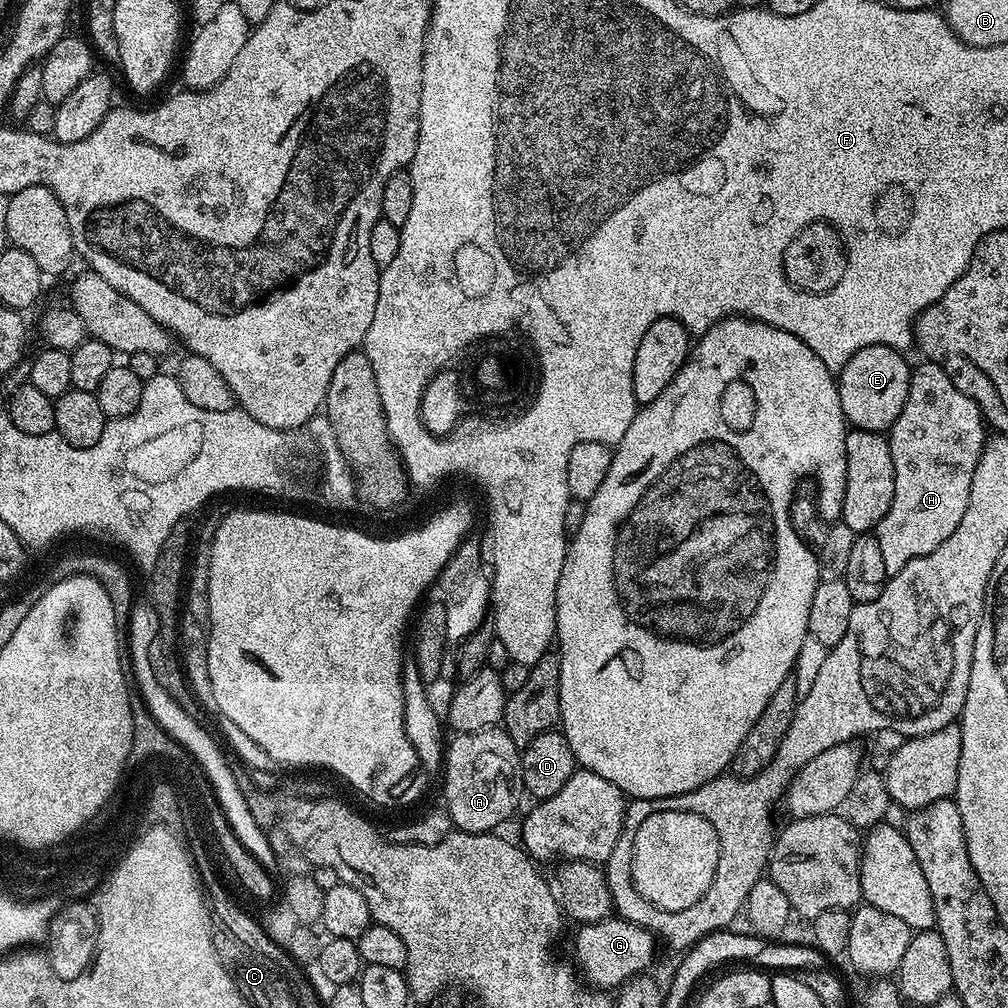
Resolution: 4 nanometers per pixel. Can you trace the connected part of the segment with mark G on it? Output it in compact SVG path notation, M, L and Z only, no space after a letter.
M609 918L593 924L581 924L575 930L576 937L572 940L572 952L576 955L574 964L589 985L600 990L616 990L631 976L639 976L651 969L648 967L656 956L658 941L642 926L629 920Z

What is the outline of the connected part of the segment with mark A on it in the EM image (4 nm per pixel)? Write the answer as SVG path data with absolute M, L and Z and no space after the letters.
M497 726L495 728L487 728L481 732L461 732L453 735L451 739L447 741L446 751L444 753L444 762L442 765L442 777L444 776L444 801L442 801L443 807L450 814L453 825L461 832L492 832L499 824L504 824L512 816L512 811L516 808L516 788L521 787L520 783L520 754L521 749L511 738L508 737L508 733L504 731L503 727Z

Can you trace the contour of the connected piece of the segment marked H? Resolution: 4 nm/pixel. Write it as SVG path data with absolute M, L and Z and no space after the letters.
M920 362L912 368L906 406L902 406L902 414L898 414L886 433L890 458L894 458L894 502L890 502L886 518L874 529L889 576L898 574L906 562L922 558L930 554L930 550L938 550L938 546L954 534L958 522L962 522L962 514L966 514L970 502L970 484L986 443L984 428L986 421L979 406L950 382L946 370L931 362Z

